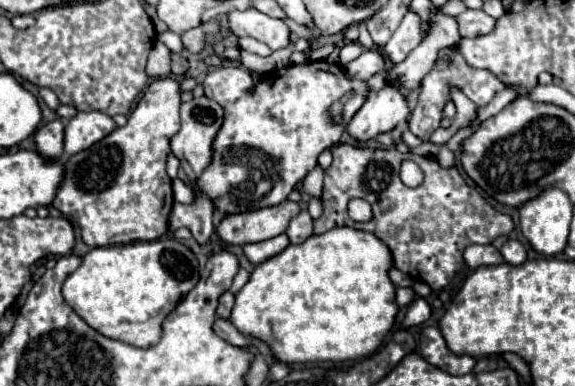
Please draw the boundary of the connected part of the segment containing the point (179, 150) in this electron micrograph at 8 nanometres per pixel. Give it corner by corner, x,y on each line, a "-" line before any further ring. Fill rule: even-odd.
202,96
202,98
194,98
190,102
184,102
180,106
180,118
182,118
182,128
172,138
170,146
172,146
172,154
180,160
180,166
188,178
188,184
196,186
196,180
212,162
212,142
224,122
224,110
214,100

